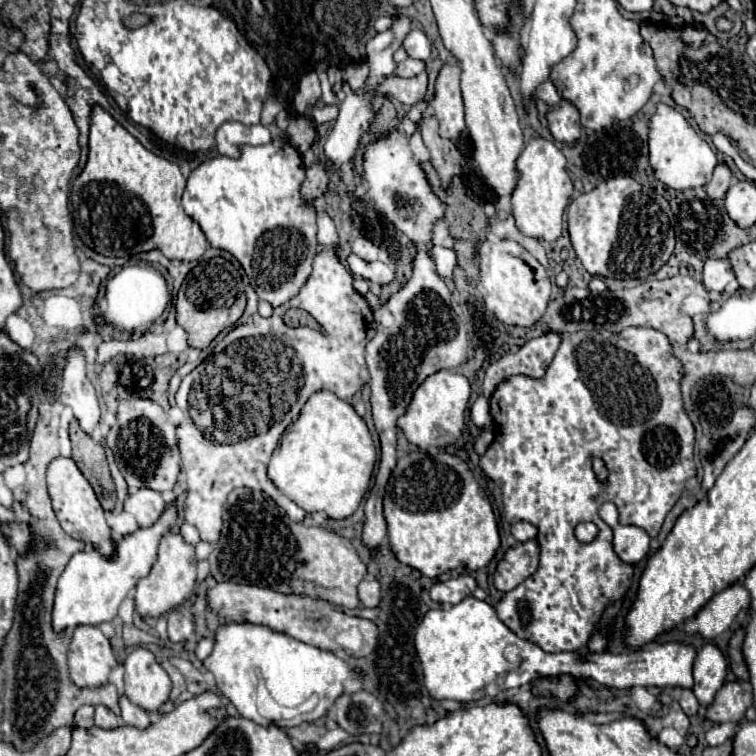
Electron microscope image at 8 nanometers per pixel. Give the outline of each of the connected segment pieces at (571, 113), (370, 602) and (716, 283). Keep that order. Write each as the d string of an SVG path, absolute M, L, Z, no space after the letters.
M564 101L560 103L558 109L550 109L548 113L548 127L550 127L550 133L554 135L556 141L560 143L566 143L566 145L572 145L580 139L582 135L582 125L580 125L580 113L578 109L570 103L570 101Z
M364 579L364 581L358 585L358 597L360 597L360 605L362 605L362 607L368 607L368 609L378 607L378 603L380 603L380 599L382 599L380 583L378 583L376 579Z
M708 259L704 263L704 287L708 291L718 291L722 293L728 281L734 279L734 271L730 269L730 263L724 259Z

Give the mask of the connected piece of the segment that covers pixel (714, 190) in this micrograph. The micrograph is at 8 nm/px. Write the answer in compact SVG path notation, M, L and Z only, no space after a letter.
M724 165L716 167L712 181L704 185L706 195L708 195L710 199L724 199L726 191L728 191L728 187L730 187L730 179L732 179L732 173L730 173L728 167L724 167Z

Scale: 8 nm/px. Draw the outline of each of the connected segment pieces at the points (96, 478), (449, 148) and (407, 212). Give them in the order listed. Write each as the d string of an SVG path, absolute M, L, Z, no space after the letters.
M72 419L70 423L70 439L72 439L72 459L76 461L82 475L90 481L102 507L106 511L112 511L116 503L116 491L104 455L104 447L96 443L88 433L82 433L82 427L78 425L76 419Z
M424 117L418 123L418 129L422 133L426 149L430 151L430 163L434 165L434 169L436 169L436 173L440 177L442 189L448 189L452 175L462 171L462 163L460 163L462 155L460 155L460 151L454 147L452 141L442 139L438 135L438 119L436 117Z
M392 131L386 139L378 139L366 149L364 179L370 185L370 195L376 207L400 229L406 237L420 245L430 243L432 223L442 217L442 203L430 193L428 181L420 165L414 161L408 147L408 137L402 131Z

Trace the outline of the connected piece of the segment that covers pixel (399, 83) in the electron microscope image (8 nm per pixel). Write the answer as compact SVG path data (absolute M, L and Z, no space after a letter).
M422 71L420 75L412 77L412 79L402 79L402 77L388 77L380 87L378 93L390 95L394 99L398 99L404 105L414 105L418 101L422 101L426 97L428 91L428 73Z

